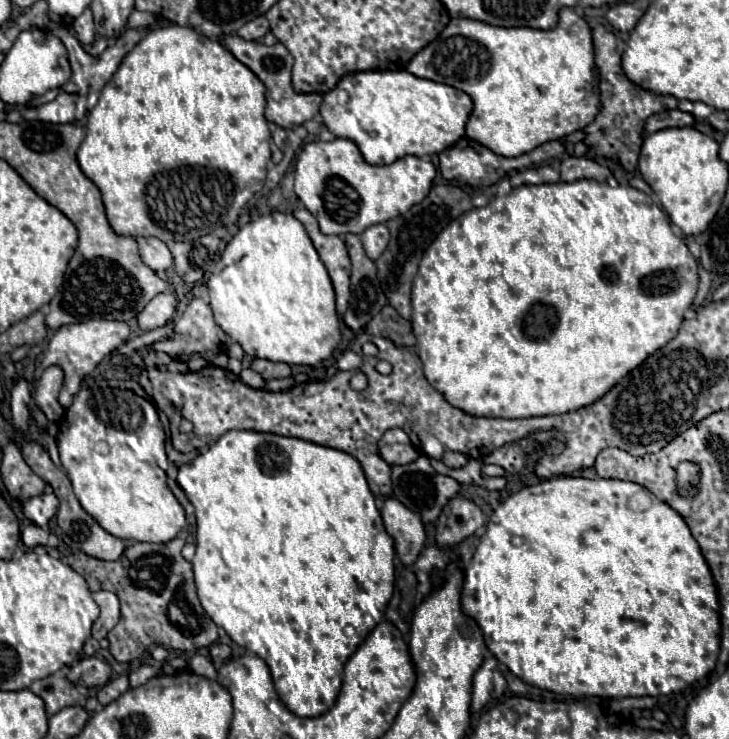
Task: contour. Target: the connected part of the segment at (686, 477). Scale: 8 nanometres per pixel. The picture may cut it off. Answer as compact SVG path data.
M684 463L678 467L678 485L682 495L692 495L698 481L698 467L694 463Z

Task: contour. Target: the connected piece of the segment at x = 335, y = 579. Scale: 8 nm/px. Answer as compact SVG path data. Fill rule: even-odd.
M228 431L228 433L222 435L206 453L198 455L192 463L186 463L186 465L180 467L178 485L184 489L184 493L188 495L190 503L192 503L194 509L196 509L196 525L198 525L198 529L196 529L196 555L194 555L194 559L192 559L192 565L194 565L194 581L196 581L196 589L198 589L198 599L200 599L204 611L208 613L208 617L210 617L218 627L222 627L222 629L230 635L230 639L232 639L234 643L238 643L240 647L244 647L244 649L256 653L260 659L264 659L264 661L268 663L270 673L272 673L272 679L274 679L274 687L276 687L276 691L278 691L278 697L282 699L282 703L284 703L294 715L298 715L298 717L318 717L318 715L330 711L330 709L334 707L334 701L336 701L336 697L338 697L338 693L340 693L340 687L342 687L342 681L344 681L344 663L348 661L348 657L358 649L358 645L366 639L366 635L368 635L375 628L378 621L382 619L386 601L388 607L390 597L392 597L392 591L394 591L394 555L396 555L396 553L394 553L394 539L392 539L392 537L386 533L386 529L384 529L380 511L378 511L376 505L374 505L374 495L372 495L372 491L368 489L364 471L362 471L362 467L358 465L358 461L356 461L354 457L350 457L348 453L344 453L344 451L330 449L330 447L322 447L322 445L316 445L316 443L310 443L310 441L304 441L304 439L296 439L296 437L282 437L282 435L258 433L258 431ZM346 625L352 625L352 627L356 629L356 635L348 637L348 635L344 633L344 627L346 627Z

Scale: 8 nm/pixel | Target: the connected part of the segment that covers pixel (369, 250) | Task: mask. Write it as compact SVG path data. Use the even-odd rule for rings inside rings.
M372 225L360 235L360 239L362 239L362 245L366 249L366 255L376 261L384 253L388 239L390 239L390 233L388 233L386 225Z

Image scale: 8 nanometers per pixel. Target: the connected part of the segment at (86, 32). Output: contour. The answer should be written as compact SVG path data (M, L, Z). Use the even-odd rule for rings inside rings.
M86 9L78 19L74 19L72 23L74 35L82 45L90 45L94 41L94 23L92 23L92 13L90 9Z

